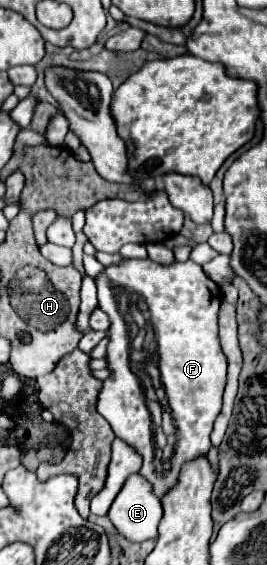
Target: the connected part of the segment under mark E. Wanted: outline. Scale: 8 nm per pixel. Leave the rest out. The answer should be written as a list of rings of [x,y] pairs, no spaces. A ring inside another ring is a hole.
[[[132,473],[116,495],[108,517],[130,541],[156,539],[156,527],[162,519],[162,505],[152,489],[148,489],[148,481],[144,481],[140,473]]]

